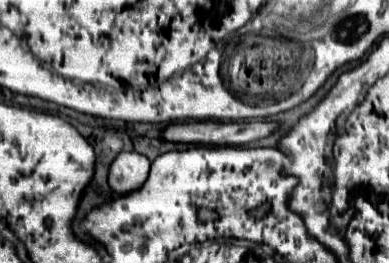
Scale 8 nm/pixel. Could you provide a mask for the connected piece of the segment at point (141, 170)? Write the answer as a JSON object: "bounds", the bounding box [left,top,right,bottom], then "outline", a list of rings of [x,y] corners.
{"bounds":[109,152,151,196],"outline":[[[121,152],[109,168],[109,184],[119,196],[135,192],[141,184],[145,184],[149,168],[151,162],[147,156],[137,152]]]}

